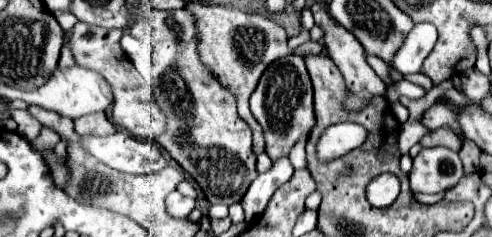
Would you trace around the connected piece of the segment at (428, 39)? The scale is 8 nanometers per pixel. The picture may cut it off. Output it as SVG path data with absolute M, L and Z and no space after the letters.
M430 23L414 25L410 35L404 37L402 47L396 51L396 55L392 59L392 67L400 75L418 73L422 69L424 57L428 57L434 43L436 43L436 27L434 25L430 25Z

